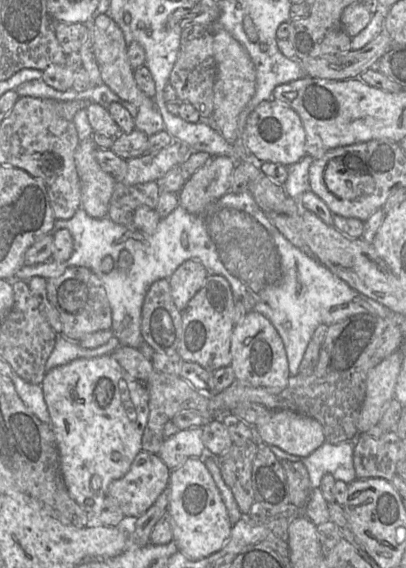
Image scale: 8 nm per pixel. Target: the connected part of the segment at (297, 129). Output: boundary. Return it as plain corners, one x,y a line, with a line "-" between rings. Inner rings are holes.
275,99
260,103
250,114
244,131
244,141
247,149
261,162
290,166
307,155
306,132
300,116
290,106

